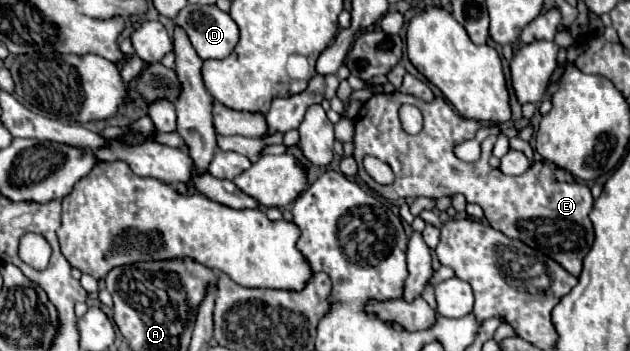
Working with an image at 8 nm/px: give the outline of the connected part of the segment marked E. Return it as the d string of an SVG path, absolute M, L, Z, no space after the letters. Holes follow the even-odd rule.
M392 92L392 94L378 94L376 98L372 100L378 100L378 106L376 108L370 108L368 104L360 110L358 118L356 118L356 124L354 124L354 160L358 162L358 176L374 190L378 192L380 196L384 196L386 200L396 200L396 198L420 198L420 196L426 196L426 198L442 198L442 196L454 196L454 194L464 194L466 196L466 202L474 202L478 204L482 210L484 210L484 216L486 216L486 222L506 234L508 238L514 238L514 240L520 240L520 242L526 242L526 246L530 248L536 248L540 250L542 254L546 254L548 258L556 260L564 270L568 270L572 276L580 276L582 272L582 260L584 256L588 254L592 242L594 242L594 228L592 228L592 222L588 218L590 210L592 210L592 194L590 194L590 188L582 182L558 182L558 180L550 180L550 164L546 162L534 162L526 174L520 174L520 176L506 176L502 174L502 170L498 168L492 168L488 164L488 158L484 158L484 154L492 154L492 148L494 148L494 142L496 142L496 136L488 136L484 142L482 142L482 156L478 162L462 162L454 156L454 146L464 142L464 140L470 140L474 138L474 134L482 128L482 122L478 120L470 120L470 118L462 118L444 98L434 98L432 102L424 102L424 100L418 100L410 94L402 94L402 92ZM402 104L412 104L416 106L422 116L424 116L424 130L416 136L410 136L402 130L400 126L400 118L398 118L398 110ZM364 156L376 156L380 158L382 162L386 162L392 172L394 172L394 182L390 186L382 186L378 182L374 182L366 170L362 168L362 160Z

